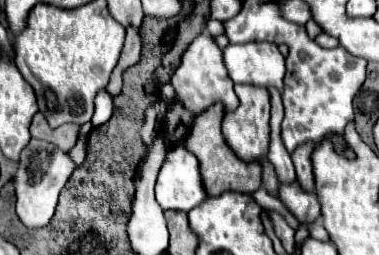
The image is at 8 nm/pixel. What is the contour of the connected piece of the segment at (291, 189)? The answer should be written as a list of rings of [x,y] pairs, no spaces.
[[[298,181],[292,183],[280,183],[280,201],[286,205],[286,209],[300,221],[300,223],[314,223],[320,217],[320,201],[316,199],[316,191],[304,191]]]

